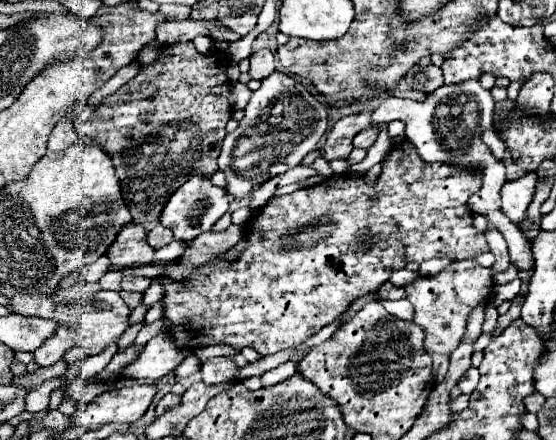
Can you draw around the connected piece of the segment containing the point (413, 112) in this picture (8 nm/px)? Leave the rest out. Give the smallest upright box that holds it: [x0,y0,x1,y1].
[371,78,535,282]

